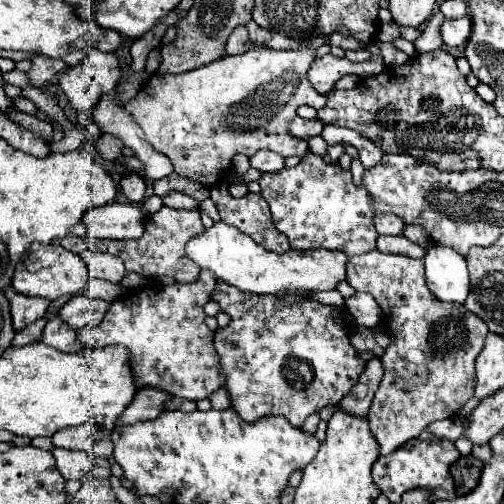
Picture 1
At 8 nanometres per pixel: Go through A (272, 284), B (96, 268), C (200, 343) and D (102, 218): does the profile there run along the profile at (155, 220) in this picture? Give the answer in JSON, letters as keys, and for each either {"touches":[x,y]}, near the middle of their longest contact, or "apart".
{"A":{"touches":[187,253]},"B":{"touches":[115,256]},"C":{"touches":[191,281]},"D":{"touches":[126,239]}}

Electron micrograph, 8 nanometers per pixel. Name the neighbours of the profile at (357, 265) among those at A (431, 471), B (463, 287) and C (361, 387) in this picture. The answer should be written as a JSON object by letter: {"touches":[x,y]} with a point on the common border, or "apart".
{"A":{"touches":[403,444]},"B":{"touches":[431,290]},"C":{"touches":[377,387]}}

